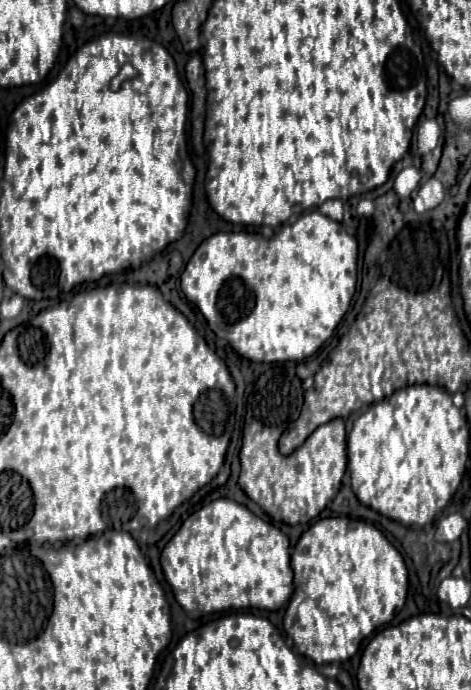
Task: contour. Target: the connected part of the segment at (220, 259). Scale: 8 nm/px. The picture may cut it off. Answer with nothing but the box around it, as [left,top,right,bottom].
[180,210,358,364]

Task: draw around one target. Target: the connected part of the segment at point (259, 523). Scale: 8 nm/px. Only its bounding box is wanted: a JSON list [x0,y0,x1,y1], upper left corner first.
[160,498,294,618]

